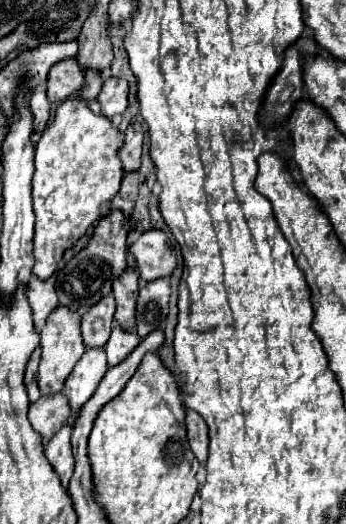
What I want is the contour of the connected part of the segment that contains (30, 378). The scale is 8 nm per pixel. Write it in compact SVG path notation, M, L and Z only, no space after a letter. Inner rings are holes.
M37 347L27 363L27 371L25 371L25 387L27 387L27 393L29 393L29 401L35 403L41 393L39 393L39 387L37 387L37 367L39 367L39 359L41 359L41 349Z

